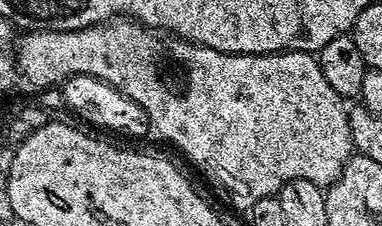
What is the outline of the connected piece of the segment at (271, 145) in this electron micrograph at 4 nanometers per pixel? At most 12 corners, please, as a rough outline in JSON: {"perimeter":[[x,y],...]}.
{"perimeter":[[116,18],[25,33],[37,88],[92,75],[239,210],[355,151],[309,52]]}

